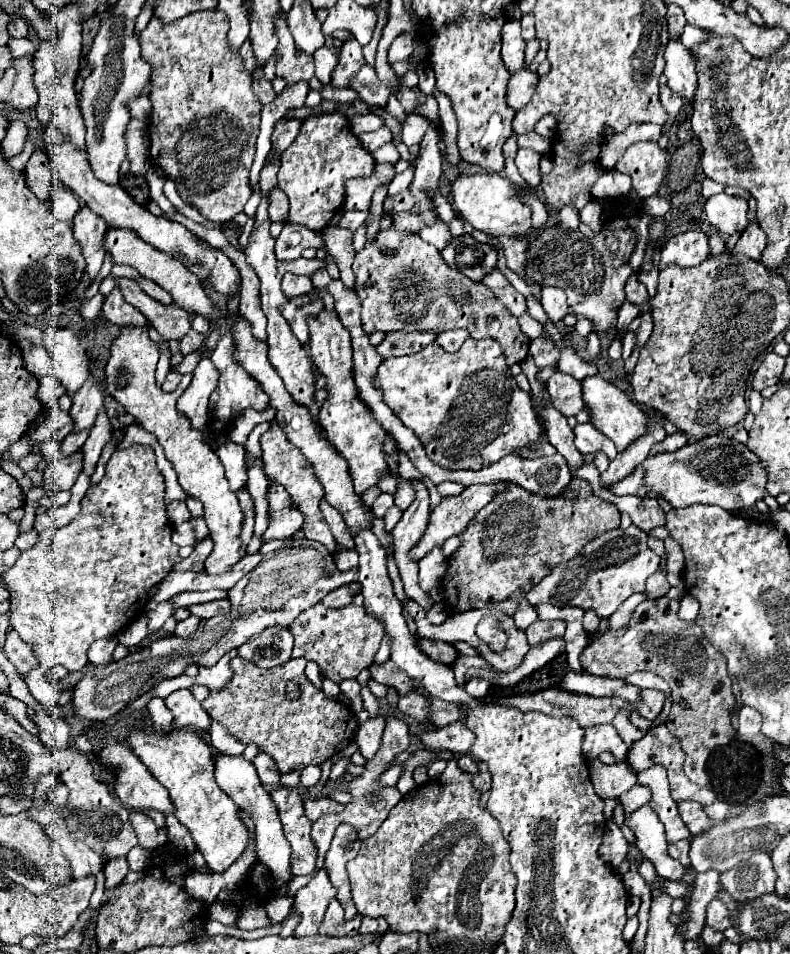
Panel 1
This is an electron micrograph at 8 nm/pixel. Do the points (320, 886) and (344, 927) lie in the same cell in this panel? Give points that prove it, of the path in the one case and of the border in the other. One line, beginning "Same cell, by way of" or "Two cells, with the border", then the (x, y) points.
Two cells, with the border (318, 934), (319, 927), (323, 922), (330, 900), (336, 898)

